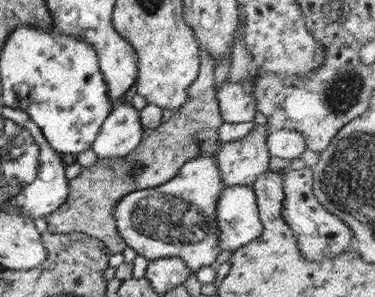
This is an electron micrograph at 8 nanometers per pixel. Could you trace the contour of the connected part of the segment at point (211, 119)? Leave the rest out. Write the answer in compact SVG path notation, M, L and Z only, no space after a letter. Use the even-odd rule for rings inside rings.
M198 50L198 74L188 87L186 102L166 118L159 126L147 130L137 147L121 158L98 158L91 167L83 167L80 174L68 180L65 202L44 217L47 230L55 234L78 232L104 243L108 255L120 253L126 243L119 238L113 220L115 203L130 191L147 189L165 183L191 158L215 155L219 141L216 131L222 124L213 84L213 60L207 50Z

